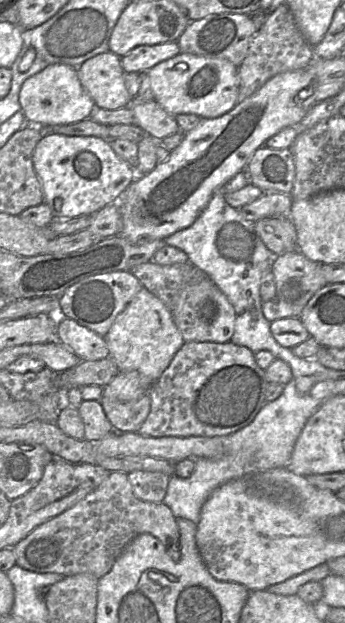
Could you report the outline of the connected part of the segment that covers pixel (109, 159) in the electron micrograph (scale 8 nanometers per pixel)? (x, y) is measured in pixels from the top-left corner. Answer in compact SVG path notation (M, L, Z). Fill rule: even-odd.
M45 133L35 147L33 166L41 181L44 202L50 207L54 219L71 219L94 215L114 203L117 197L136 180L136 171L112 149L109 139L92 136L67 136Z

